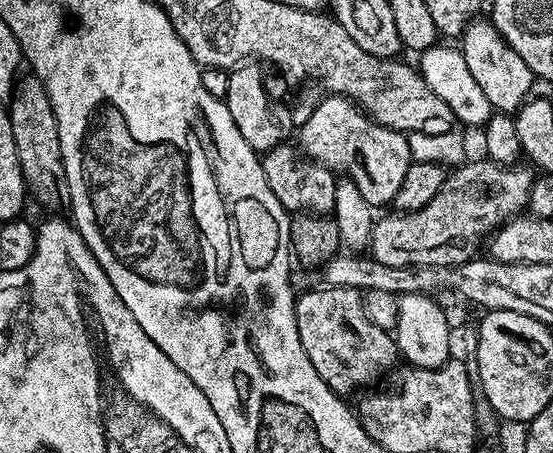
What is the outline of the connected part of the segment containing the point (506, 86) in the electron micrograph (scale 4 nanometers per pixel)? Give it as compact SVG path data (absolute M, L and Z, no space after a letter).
M476 18L463 30L461 50L465 57L465 65L469 65L469 73L473 73L473 81L481 85L481 93L489 97L491 106L496 112L514 113L527 102L532 94L531 86L537 83L537 77L529 69L529 65L521 61L518 53L503 40L494 22L484 19Z

